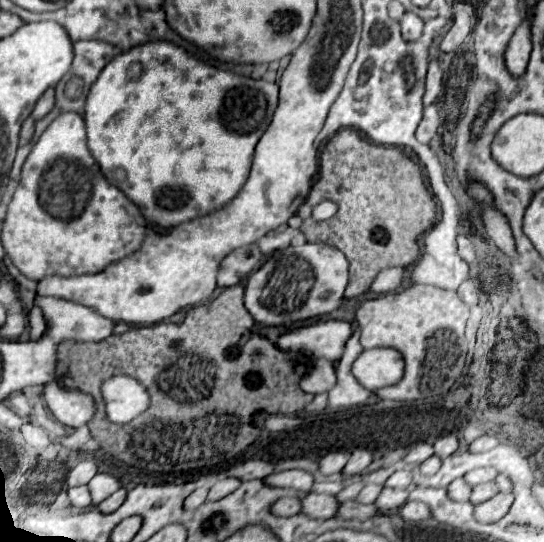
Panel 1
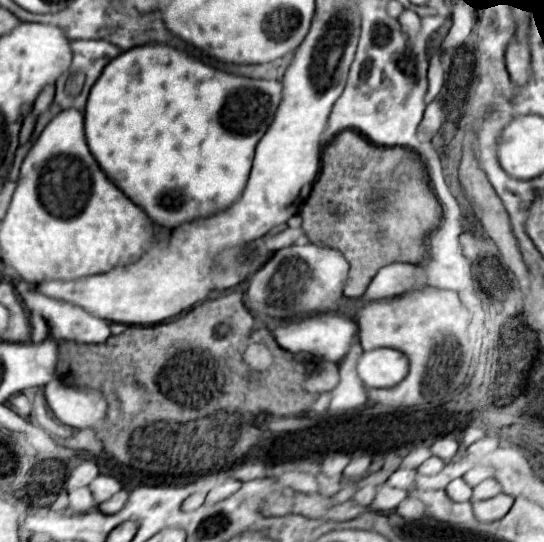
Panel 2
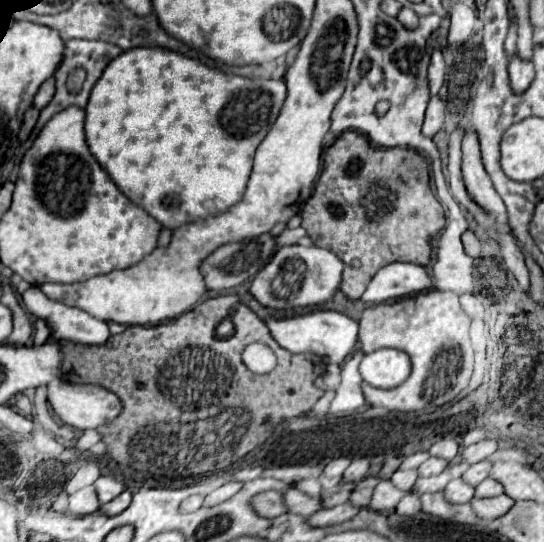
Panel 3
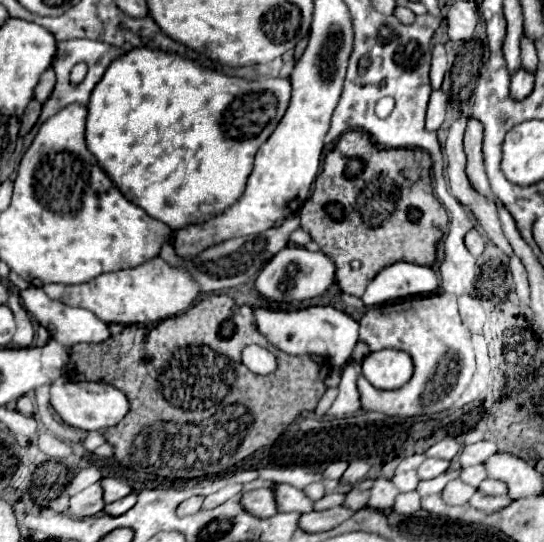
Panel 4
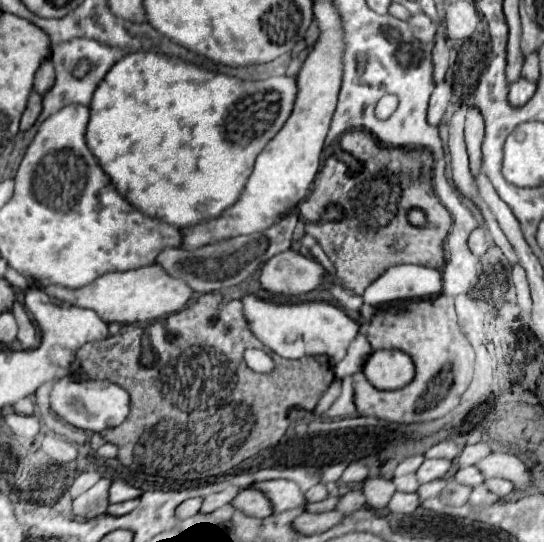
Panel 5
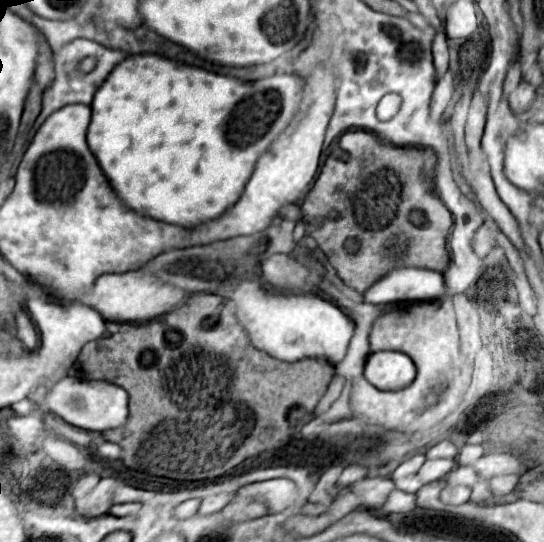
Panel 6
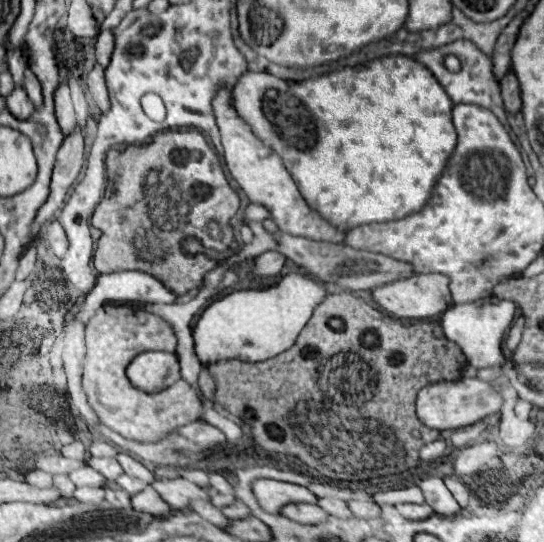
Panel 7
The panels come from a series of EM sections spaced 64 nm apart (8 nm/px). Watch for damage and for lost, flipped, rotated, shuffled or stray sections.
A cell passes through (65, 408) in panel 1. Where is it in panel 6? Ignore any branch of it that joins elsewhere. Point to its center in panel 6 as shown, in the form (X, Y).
(91, 406)

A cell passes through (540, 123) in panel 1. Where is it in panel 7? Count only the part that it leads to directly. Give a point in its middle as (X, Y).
(5, 165)

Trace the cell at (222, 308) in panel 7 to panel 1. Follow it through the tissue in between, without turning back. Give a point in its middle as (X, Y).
(326, 340)

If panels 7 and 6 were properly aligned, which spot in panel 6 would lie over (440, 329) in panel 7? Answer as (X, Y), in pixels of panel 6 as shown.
(103, 329)

